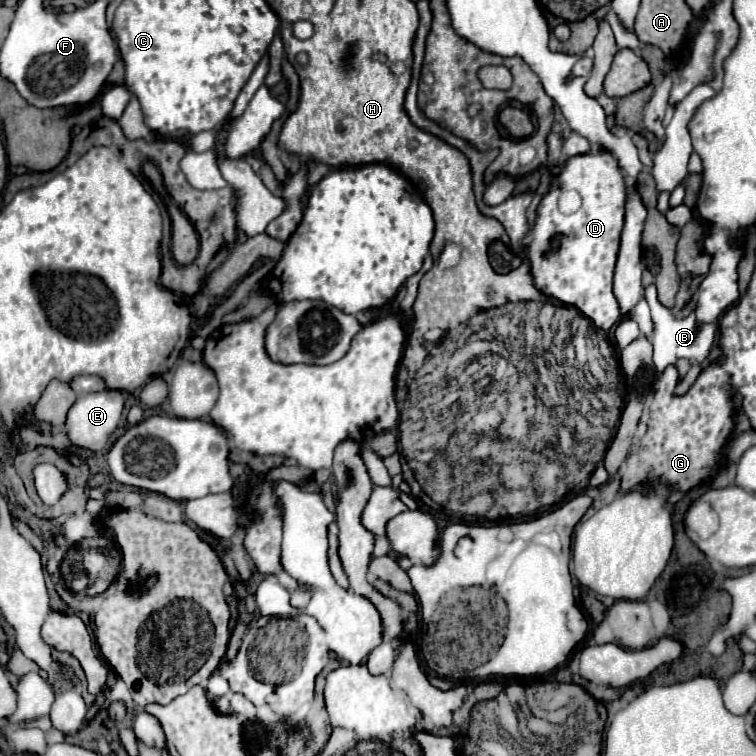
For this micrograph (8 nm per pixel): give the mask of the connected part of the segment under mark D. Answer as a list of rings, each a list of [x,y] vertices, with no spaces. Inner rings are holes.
[[[598,148],[596,152],[570,156],[564,164],[546,166],[546,172],[552,178],[552,184],[540,200],[536,222],[532,226],[532,240],[524,250],[534,286],[544,296],[578,308],[596,324],[596,328],[610,330],[620,318],[620,304],[612,292],[612,276],[624,226],[626,201],[626,186],[618,160],[610,150]],[[570,190],[580,194],[582,204],[576,212],[562,214],[560,196]],[[554,234],[562,236],[562,246],[558,252],[546,256],[548,242]]]

